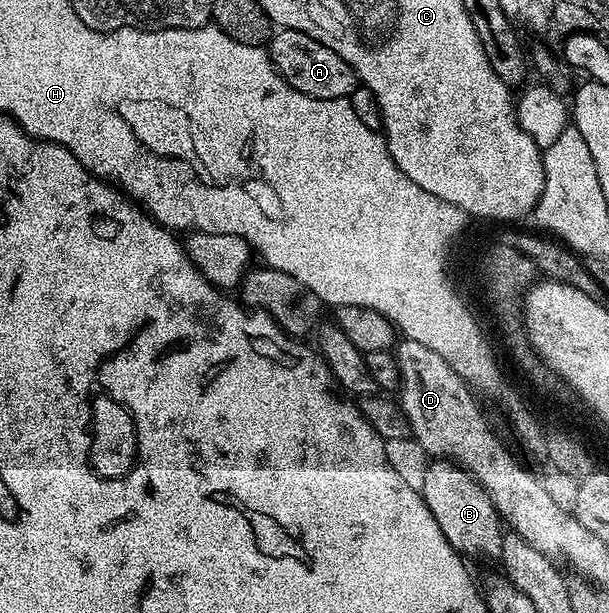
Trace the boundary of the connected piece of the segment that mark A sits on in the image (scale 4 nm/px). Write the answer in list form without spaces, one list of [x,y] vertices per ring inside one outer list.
[[[279,28],[268,42],[268,52],[272,63],[278,68],[278,74],[304,95],[335,101],[341,97],[349,98],[359,88],[358,77],[340,54],[312,39],[312,35],[304,35],[304,31]]]

